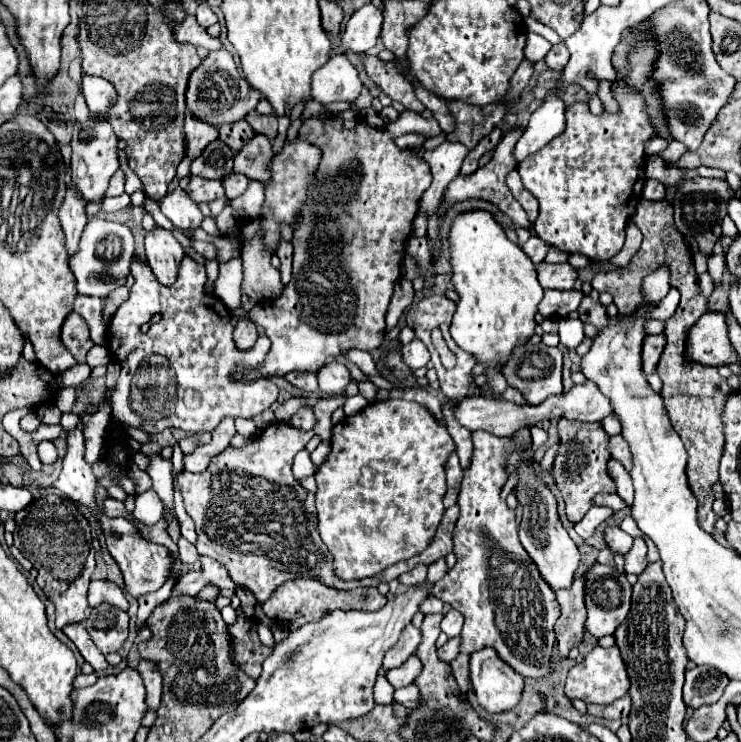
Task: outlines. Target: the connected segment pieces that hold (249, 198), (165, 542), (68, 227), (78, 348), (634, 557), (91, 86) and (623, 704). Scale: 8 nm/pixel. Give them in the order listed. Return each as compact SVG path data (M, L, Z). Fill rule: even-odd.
M250 180L246 192L238 198L234 198L230 204L232 208L246 220L254 220L260 214L262 208L262 200L264 200L264 188L258 180Z
M162 518L162 520L156 522L154 526L144 526L144 524L142 524L140 534L142 534L146 540L150 540L150 542L158 542L158 544L165 546L171 552L177 552L177 544L168 536L166 528L168 528L168 524L166 524L164 518Z
M66 188L66 196L62 200L62 206L60 206L60 212L58 212L58 218L60 218L60 224L62 224L62 230L66 234L66 248L68 248L68 254L74 254L78 250L78 240L80 240L80 234L88 222L86 214L84 214L84 200L80 196L80 192L76 192L74 188Z
M68 314L68 318L62 324L62 344L66 346L66 350L70 350L70 354L76 358L76 362L84 360L88 350L94 346L90 336L88 336L88 326L84 322L84 318L80 314Z
M634 538L632 550L626 554L626 574L640 574L646 568L646 542L642 538Z
M82 76L82 94L90 112L102 112L106 116L108 106L114 102L114 86L98 76Z
M626 694L608 706L588 706L588 712L606 720L622 720L630 714L630 696Z

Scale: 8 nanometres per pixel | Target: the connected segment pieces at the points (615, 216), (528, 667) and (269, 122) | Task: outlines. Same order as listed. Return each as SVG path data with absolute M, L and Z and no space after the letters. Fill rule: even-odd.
M630 28L630 70L624 76L616 74L616 80L612 84L612 94L620 110L616 114L604 110L600 116L594 116L586 102L574 102L566 110L566 132L562 132L562 136L554 138L550 144L546 144L546 148L538 150L536 154L528 156L518 164L524 188L530 190L540 202L540 214L534 220L534 232L546 244L568 254L584 254L590 260L598 262L610 260L620 252L624 244L626 224L636 212L636 204L642 196L642 188L646 182L646 144L658 138L658 130L648 118L644 96L638 92L638 88L650 80L658 56L660 52L656 36L646 30L636 32L634 28Z
M522 428L514 434L514 440L472 432L472 444L472 460L464 470L458 494L460 518L452 532L456 564L432 586L432 596L460 610L464 616L460 654L450 662L464 696L468 690L468 658L484 646L492 646L518 674L544 678L550 670L550 656L556 642L554 624L560 618L556 592L542 580L536 564L520 544L514 512L500 498L500 490L506 484L506 448L508 444L530 446L530 428Z
M252 110L252 112L246 116L246 120L248 120L248 124L254 128L254 132L266 134L270 140L276 138L276 128L278 128L276 114L260 114L260 112Z

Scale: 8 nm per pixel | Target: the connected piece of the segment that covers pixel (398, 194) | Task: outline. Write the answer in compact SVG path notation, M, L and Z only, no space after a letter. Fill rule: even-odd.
M340 116L308 118L298 134L302 140L316 144L324 158L316 172L316 182L310 186L306 208L302 210L302 222L294 228L294 274L284 286L280 298L262 302L250 312L244 312L260 324L270 338L272 346L262 364L256 368L238 366L236 378L246 384L284 376L288 372L316 372L330 356L342 354L350 348L374 350L384 340L384 318L392 298L394 282L402 276L404 246L412 234L412 220L418 214L418 200L422 192L432 184L430 166L416 158L410 150L396 148L394 132L390 126L376 130L366 122L358 122L352 130L342 126Z

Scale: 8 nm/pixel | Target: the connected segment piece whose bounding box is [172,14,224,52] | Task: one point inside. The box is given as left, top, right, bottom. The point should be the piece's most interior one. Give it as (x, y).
(188, 31)

